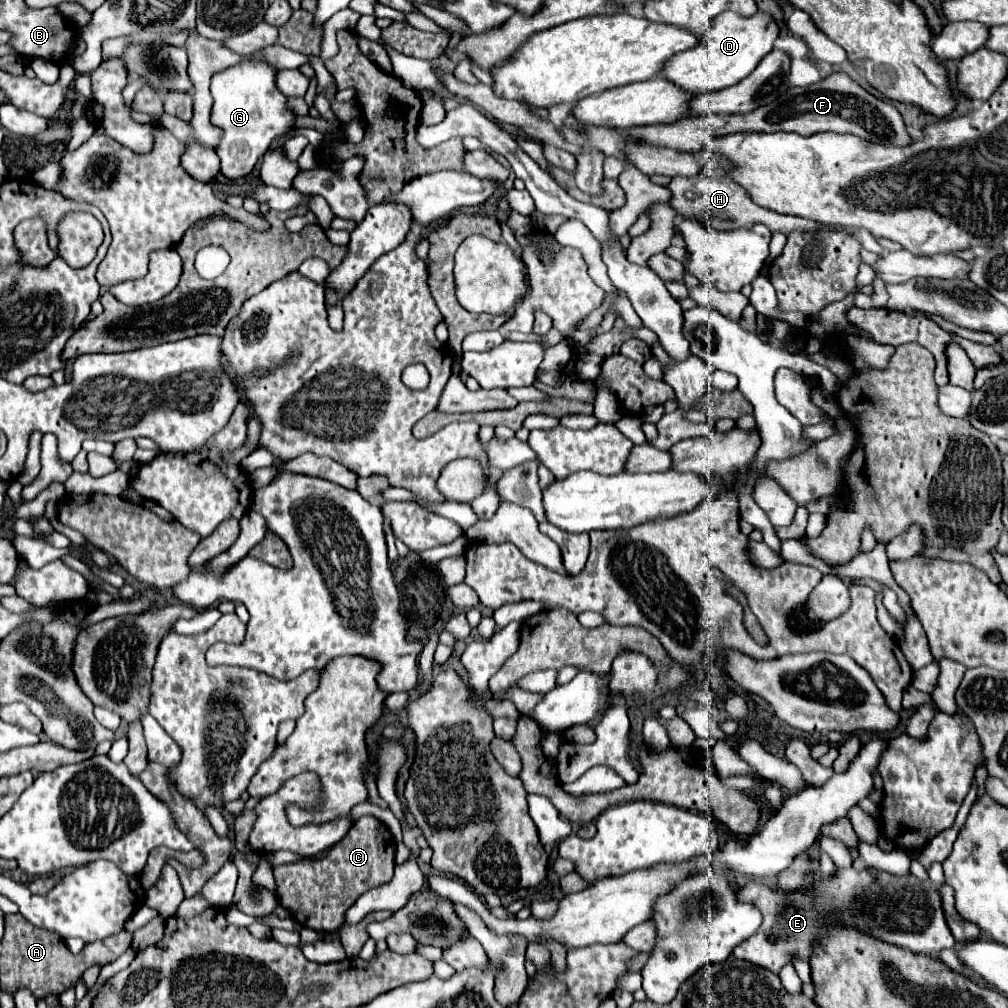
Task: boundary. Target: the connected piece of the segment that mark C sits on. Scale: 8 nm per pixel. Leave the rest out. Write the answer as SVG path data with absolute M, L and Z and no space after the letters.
M361 817L351 831L319 861L299 861L275 867L277 899L293 919L317 933L333 933L345 923L345 911L371 887L391 881L395 867L395 839L375 817Z

